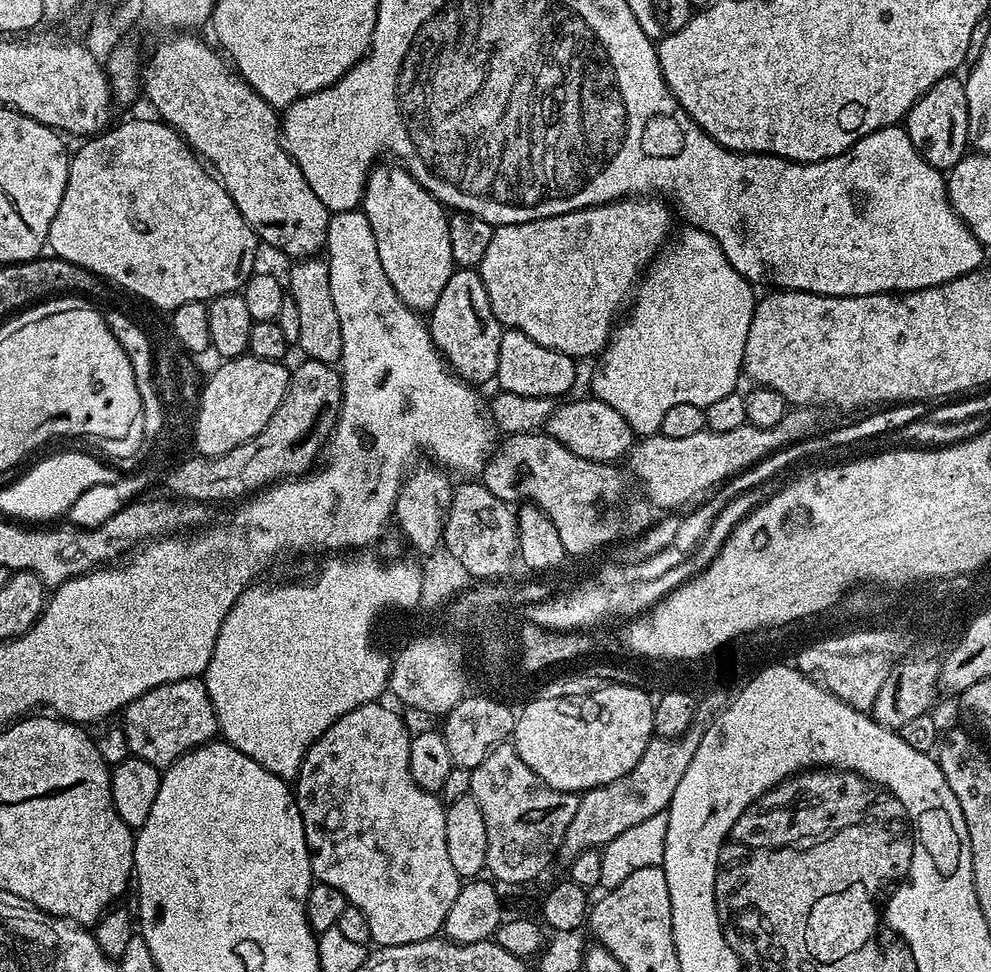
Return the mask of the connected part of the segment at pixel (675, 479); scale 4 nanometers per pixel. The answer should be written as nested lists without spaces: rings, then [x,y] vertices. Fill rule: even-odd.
[[[788,410],[782,420],[770,429],[759,429],[747,423],[738,426],[738,430],[705,430],[689,434],[687,438],[666,438],[659,434],[645,436],[633,443],[626,457],[626,468],[657,509],[680,508],[691,500],[699,501],[732,476],[754,467],[773,452],[804,440],[812,432],[812,416],[808,412],[811,411]]]

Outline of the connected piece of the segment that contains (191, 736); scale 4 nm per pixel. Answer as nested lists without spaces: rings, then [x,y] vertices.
[[[203,679],[179,680],[142,694],[123,709],[122,727],[128,751],[135,759],[145,760],[161,770],[169,768],[182,754],[209,743],[219,731],[213,704]]]

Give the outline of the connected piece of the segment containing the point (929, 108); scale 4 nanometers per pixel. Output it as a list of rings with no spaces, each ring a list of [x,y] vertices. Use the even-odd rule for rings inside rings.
[[[950,75],[934,82],[934,86],[930,86],[930,90],[926,90],[926,94],[922,94],[922,98],[918,98],[918,102],[914,102],[909,110],[906,127],[910,142],[914,142],[917,152],[926,163],[941,170],[954,167],[970,148],[963,79]]]

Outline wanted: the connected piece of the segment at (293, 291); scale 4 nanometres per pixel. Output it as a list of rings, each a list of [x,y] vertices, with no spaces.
[[[300,258],[295,261],[296,264],[289,274],[288,280],[286,276],[286,288],[290,295],[294,298],[295,305],[299,311],[299,343],[298,348],[304,351],[303,355],[310,360],[318,362],[326,362],[335,365],[339,361],[344,343],[342,342],[342,330],[340,329],[340,319],[338,318],[338,310],[334,310],[334,298],[330,295],[330,274],[328,273],[327,263],[320,258]]]

